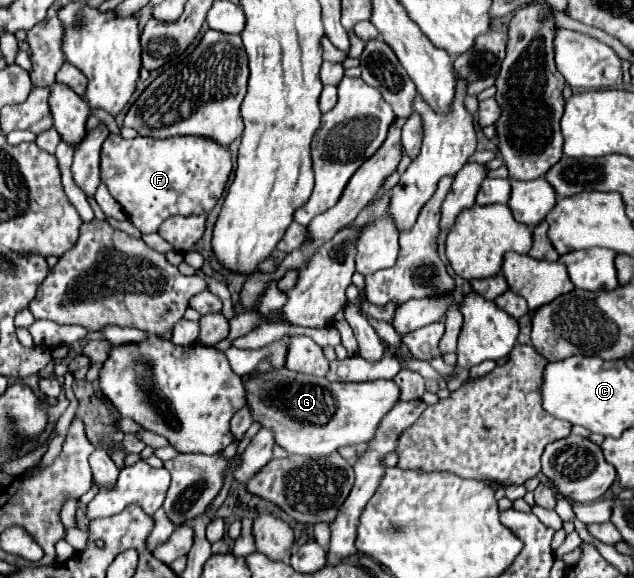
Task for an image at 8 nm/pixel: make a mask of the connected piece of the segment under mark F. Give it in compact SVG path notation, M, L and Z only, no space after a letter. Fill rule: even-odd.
M110 134L102 144L102 162L100 162L100 178L108 186L114 200L122 206L130 222L142 232L156 232L158 226L170 216L192 216L192 214L208 214L214 204L220 200L224 192L224 184L230 176L232 160L224 146L214 140L198 138L198 136L174 136L166 140L158 138L132 138L124 140L118 134Z

